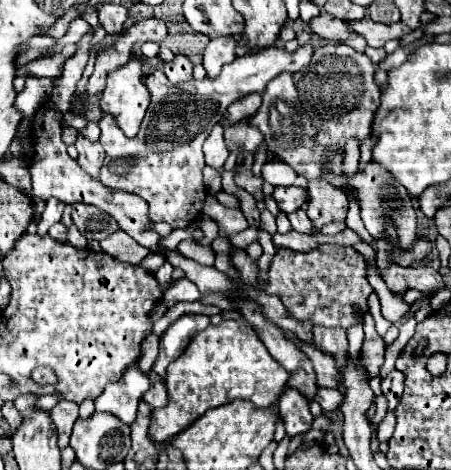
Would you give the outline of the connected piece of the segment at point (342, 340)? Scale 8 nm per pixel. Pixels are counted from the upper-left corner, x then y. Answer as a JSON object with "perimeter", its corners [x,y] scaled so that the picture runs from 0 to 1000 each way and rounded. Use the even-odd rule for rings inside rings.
{"perimeter":[[[698,694],[698,736],[738,753],[747,766],[747,783],[761,783],[769,766],[769,715],[765,698],[721,698],[721,694]]]}

